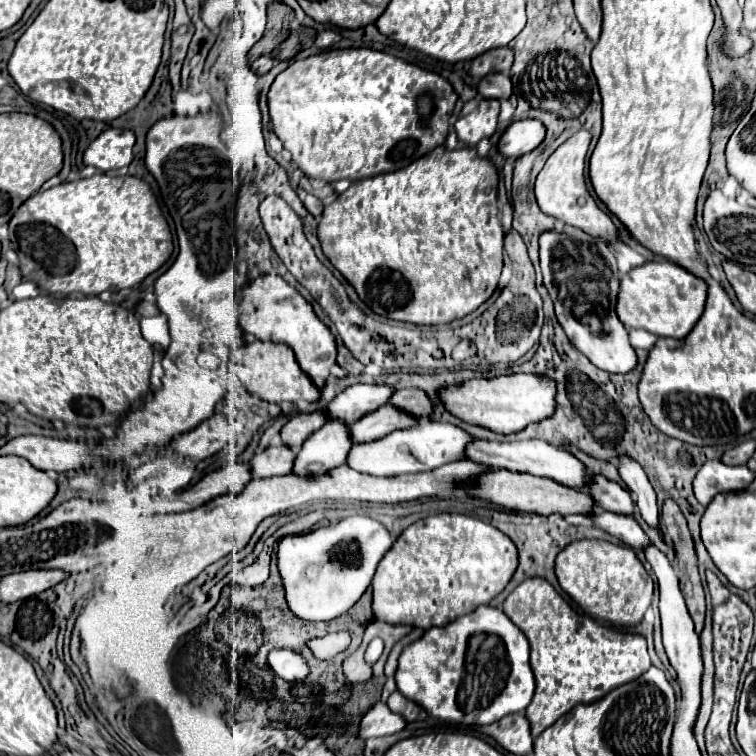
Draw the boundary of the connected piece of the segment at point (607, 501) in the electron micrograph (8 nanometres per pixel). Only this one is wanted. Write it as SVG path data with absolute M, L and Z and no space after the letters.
M599 475L597 485L593 485L593 493L597 493L597 501L601 501L601 509L613 511L619 515L633 515L635 501L631 493L615 481Z

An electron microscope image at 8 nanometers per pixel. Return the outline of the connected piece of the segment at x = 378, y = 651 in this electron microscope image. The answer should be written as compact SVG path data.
M373 639L365 651L365 663L369 667L373 667L377 663L377 659L381 657L383 653L383 641L381 639Z

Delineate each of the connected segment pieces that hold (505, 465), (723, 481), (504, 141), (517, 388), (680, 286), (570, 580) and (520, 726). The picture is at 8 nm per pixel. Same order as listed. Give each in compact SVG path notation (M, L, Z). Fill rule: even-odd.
M533 439L533 441L513 441L513 443L491 443L491 441L479 441L477 445L469 445L469 457L477 463L485 465L497 465L499 469L509 469L517 473L529 473L537 477L549 477L553 481L559 481L561 485L569 487L587 487L589 485L589 471L583 461L579 461L573 453L559 449L555 445L549 445L545 441Z
M707 461L693 479L693 493L701 505L709 505L717 493L745 489L753 481L755 473L745 465L731 467L721 461Z
M519 119L513 121L499 139L499 153L503 157L521 157L531 153L535 147L541 145L545 137L545 127L537 119Z
M507 375L495 379L471 379L441 391L441 399L455 417L497 433L515 433L525 425L543 421L555 411L555 383L541 375Z
M647 261L631 269L623 279L617 295L617 317L623 325L645 329L657 337L681 339L693 329L705 309L707 285L671 261Z
M575 541L575 543L567 545L555 559L555 573L557 573L561 589L573 601L577 601L589 615L609 619L623 627L637 625L643 619L643 615L653 599L653 579L645 571L643 563L637 559L635 551L629 547L607 543L607 541Z
M513 713L497 723L481 727L481 733L493 737L505 751L513 755L527 755L533 749L533 737L529 731L529 721L523 713Z

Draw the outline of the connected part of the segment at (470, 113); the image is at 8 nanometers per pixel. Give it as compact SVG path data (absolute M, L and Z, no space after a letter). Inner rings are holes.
M475 97L467 101L455 121L457 139L463 145L475 147L481 139L491 137L497 129L497 115L499 115L499 101L497 99L483 99Z

